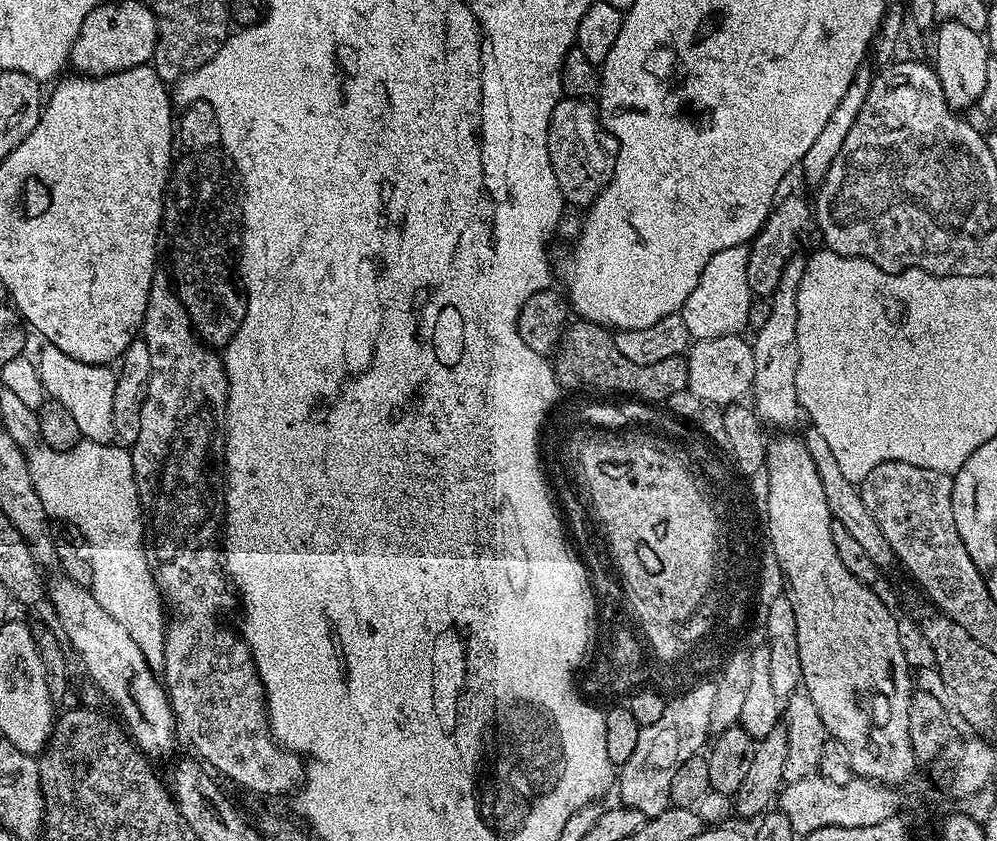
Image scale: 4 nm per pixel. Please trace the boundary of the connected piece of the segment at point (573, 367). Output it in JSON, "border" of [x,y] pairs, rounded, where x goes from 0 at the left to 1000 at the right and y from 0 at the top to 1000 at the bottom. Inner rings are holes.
{"border":[[[575,379],[567,389],[570,405],[566,405],[562,419],[562,452],[570,458],[598,458],[613,461],[626,473],[637,473],[643,478],[669,478],[672,468],[687,465],[690,459],[690,429],[685,422],[667,426],[652,434],[632,430],[617,410],[616,398],[605,385],[591,380]]]}

